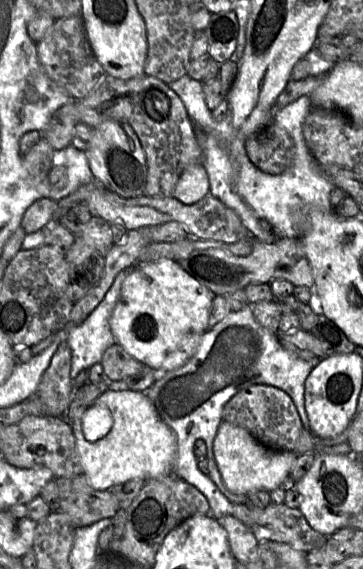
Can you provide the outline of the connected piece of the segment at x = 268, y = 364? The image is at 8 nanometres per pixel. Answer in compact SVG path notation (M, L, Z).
M246 305L240 311L231 311L220 323L218 323L215 327L208 329L208 331L203 335L200 340L200 343L193 354L193 356L180 368L175 369L173 371L167 372L164 377L157 380L145 393L149 397L149 399L153 402L160 418L162 421L173 431L175 435L175 443L176 443L176 458L174 461L172 474L176 475L177 477L183 479L184 481L190 483L191 485L195 486L208 500L210 506L210 515L212 515L215 519L219 519L221 517L232 515L233 513L233 506L229 504L228 498L219 490L219 488L214 484L214 482L209 478L208 475L203 474L199 467L198 467L198 459L194 454L194 444L196 440L202 439L205 441L206 446L209 447L210 450L213 450L213 444L215 437L218 432L219 425L223 421L223 409L225 404L239 391L243 390L244 388L255 385L255 384L263 384L269 385L276 388L281 389L282 391L286 392L291 399L293 400L296 409L299 413L301 418L301 422L304 428L310 430L309 419L305 409L305 382L309 374L311 373L314 367L305 360L302 360L295 356L294 354L290 353L286 350L280 343L277 333L272 333L268 329L264 328L260 325L257 320L255 319L252 311L252 305Z

